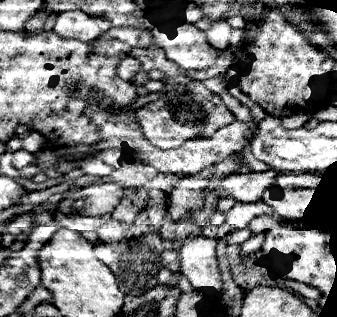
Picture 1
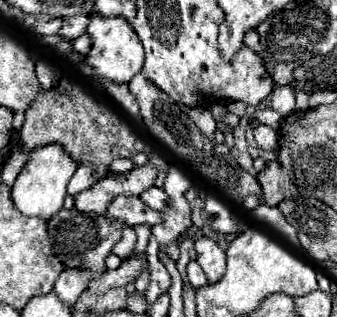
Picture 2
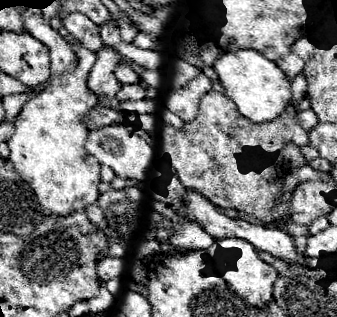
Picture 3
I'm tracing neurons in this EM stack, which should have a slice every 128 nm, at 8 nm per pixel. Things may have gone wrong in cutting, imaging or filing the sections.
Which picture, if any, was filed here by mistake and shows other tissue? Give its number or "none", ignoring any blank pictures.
none

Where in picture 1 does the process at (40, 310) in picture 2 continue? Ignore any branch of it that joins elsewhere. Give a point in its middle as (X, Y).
(84, 28)

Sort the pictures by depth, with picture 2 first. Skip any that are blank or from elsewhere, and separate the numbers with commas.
2, 3, 1

